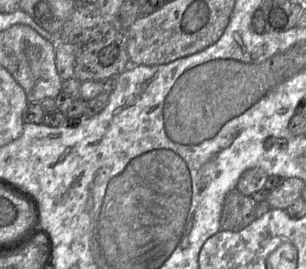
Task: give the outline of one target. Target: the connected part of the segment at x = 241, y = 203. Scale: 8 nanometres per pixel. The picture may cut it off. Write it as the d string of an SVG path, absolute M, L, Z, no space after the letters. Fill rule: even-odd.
M237 188L229 191L223 202L220 216L220 228L227 231L240 231L255 218L255 203L250 196L246 196Z

